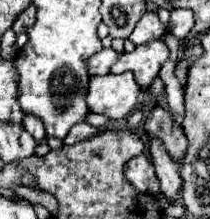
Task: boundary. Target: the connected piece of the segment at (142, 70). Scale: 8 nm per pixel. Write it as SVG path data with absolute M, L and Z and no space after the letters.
M162 39L150 41L146 45L136 47L132 53L122 53L118 57L118 63L114 63L114 67L110 69L110 73L132 71L138 79L138 85L146 89L150 85L150 79L158 75L160 67L168 61L168 57L170 57L170 49Z

